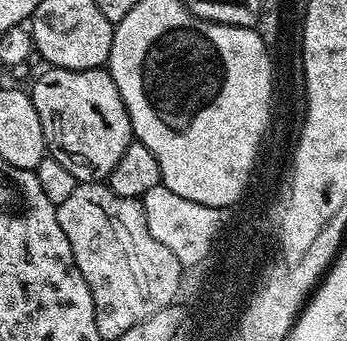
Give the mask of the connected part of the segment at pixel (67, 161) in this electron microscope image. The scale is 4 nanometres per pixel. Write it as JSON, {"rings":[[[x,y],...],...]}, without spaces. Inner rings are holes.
{"rings":[[[58,66],[45,68],[37,78],[37,94],[33,98],[35,112],[39,112],[39,124],[43,124],[43,136],[48,157],[59,160],[77,183],[105,182],[109,173],[119,164],[119,156],[127,152],[127,144],[134,141],[131,120],[127,116],[127,108],[123,104],[123,96],[119,96],[119,88],[115,88],[115,80],[108,69],[96,70],[64,70]]]}

